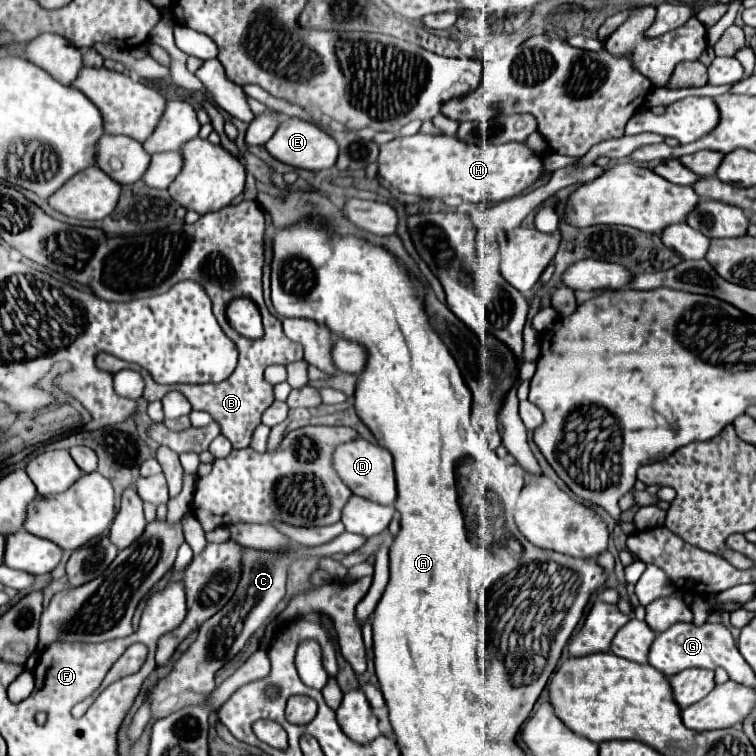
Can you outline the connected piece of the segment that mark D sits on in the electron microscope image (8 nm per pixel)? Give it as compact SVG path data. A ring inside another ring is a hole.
M356 438L354 442L348 442L346 446L338 446L334 452L334 468L338 470L338 476L344 478L346 486L364 498L370 498L378 504L394 504L396 500L396 478L394 478L394 466L392 456L386 448L366 442L364 438Z

